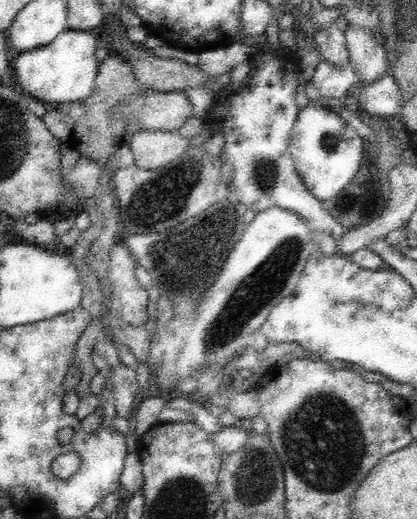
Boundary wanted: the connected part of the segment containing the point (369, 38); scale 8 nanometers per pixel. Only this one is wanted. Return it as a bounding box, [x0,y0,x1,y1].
[344,25,390,82]

